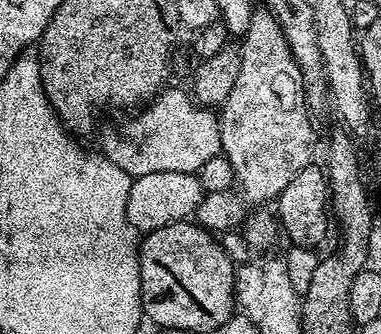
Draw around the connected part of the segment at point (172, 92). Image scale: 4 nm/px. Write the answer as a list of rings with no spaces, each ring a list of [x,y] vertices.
[[[169,86],[160,92],[133,119],[108,127],[100,135],[100,147],[105,159],[133,179],[148,173],[196,173],[220,150],[220,120],[215,110],[201,107],[187,90]]]

